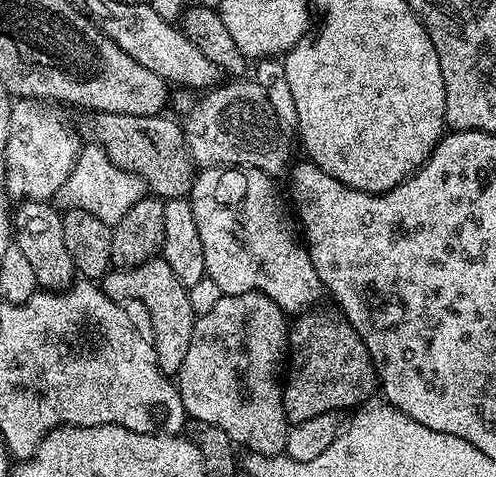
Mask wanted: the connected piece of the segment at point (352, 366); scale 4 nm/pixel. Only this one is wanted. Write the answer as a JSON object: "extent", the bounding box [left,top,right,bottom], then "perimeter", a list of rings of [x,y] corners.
{"extent":[283,314,375,424],"perimeter":[[[301,314],[298,315],[296,317],[297,321],[292,321],[290,330],[289,330],[289,342],[287,345],[287,375],[284,377],[283,380],[283,399],[285,401],[285,419],[286,421],[292,422],[293,424],[298,424],[299,422],[303,422],[304,420],[306,420],[307,418],[315,418],[315,414],[323,414],[324,412],[332,412],[334,410],[342,410],[341,408],[345,408],[348,406],[348,404],[353,404],[356,402],[356,400],[361,400],[364,401],[366,398],[369,397],[365,397],[364,396],[369,396],[372,394],[372,392],[375,392],[375,373],[373,370],[373,362],[372,360],[370,360],[369,358],[369,351],[365,349],[365,344],[364,342],[361,341],[361,339],[359,338],[359,334],[357,333],[356,330],[353,329],[352,326],[350,326],[348,320],[344,319],[344,318],[336,318],[337,320],[332,320],[331,317],[329,316],[313,316],[314,314]]]}

